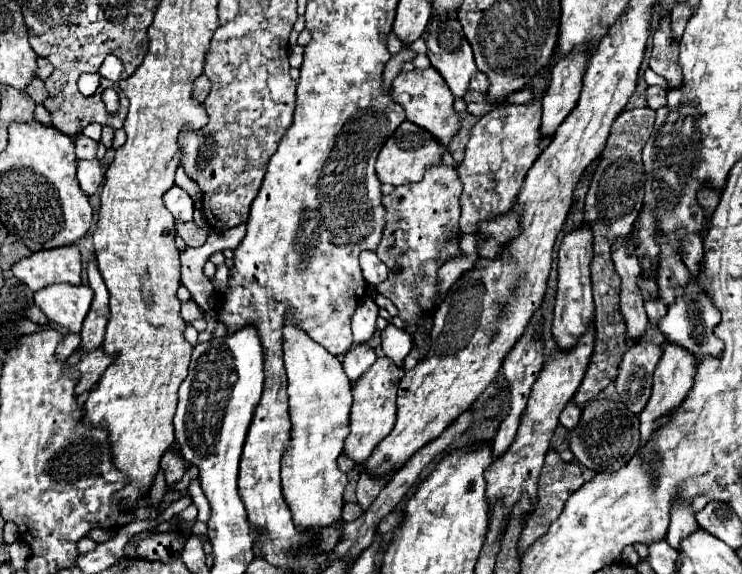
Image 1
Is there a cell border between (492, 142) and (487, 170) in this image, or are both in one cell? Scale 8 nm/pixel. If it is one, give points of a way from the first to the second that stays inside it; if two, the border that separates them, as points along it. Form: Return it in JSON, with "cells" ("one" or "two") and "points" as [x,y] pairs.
{"cells":"one","points":[[482,165]]}

